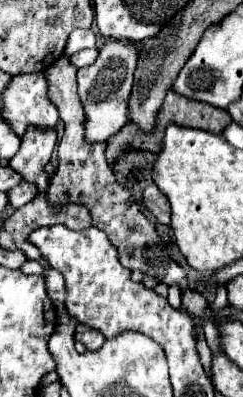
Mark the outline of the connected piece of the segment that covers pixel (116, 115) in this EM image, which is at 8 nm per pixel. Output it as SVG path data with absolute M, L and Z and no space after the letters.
M109 42L99 50L97 60L89 68L77 70L79 84L79 100L85 112L85 140L87 142L107 142L111 136L121 132L121 128L129 122L127 100L133 86L133 72L137 66L137 48L127 46L123 42Z

